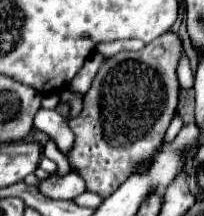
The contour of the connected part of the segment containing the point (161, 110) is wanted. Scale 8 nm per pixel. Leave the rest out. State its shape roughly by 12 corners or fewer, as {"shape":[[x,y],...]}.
{"shape":[[164,33],[102,65],[68,161],[112,195],[178,105]]}

